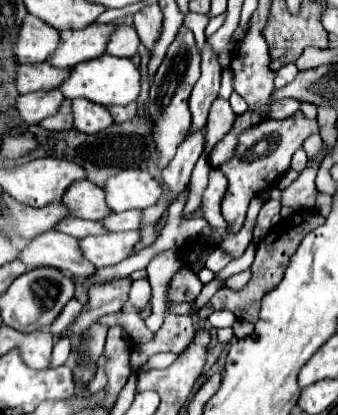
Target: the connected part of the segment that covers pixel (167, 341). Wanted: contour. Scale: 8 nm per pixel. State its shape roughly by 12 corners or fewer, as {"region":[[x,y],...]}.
{"region":[[166,312],[154,339],[136,345],[132,369],[160,351],[184,353],[194,341],[186,315]]}

